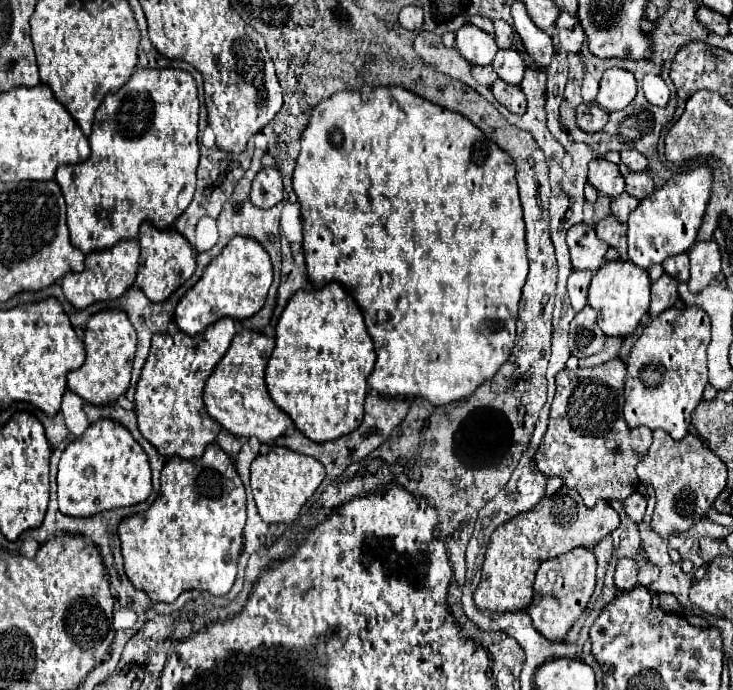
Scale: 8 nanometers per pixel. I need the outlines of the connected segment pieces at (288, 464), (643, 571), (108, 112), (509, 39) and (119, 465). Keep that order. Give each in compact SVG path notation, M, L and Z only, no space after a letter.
M273 447L257 455L251 463L251 491L261 519L265 523L293 523L323 479L325 467L315 457L295 453L287 447Z
M647 563L639 569L639 585L647 587L647 589L651 589L651 585L657 581L657 577L659 577L659 567L653 563Z
M137 69L125 87L105 97L95 113L93 133L89 137L89 159L77 165L61 165L55 177L67 203L71 243L79 251L87 255L109 249L117 241L135 239L143 221L149 221L157 229L169 229L177 221L195 193L195 171L199 165L197 115L199 99L195 79L177 69Z
M495 21L495 37L499 49L509 49L513 43L513 27L507 21Z
M101 419L85 435L67 445L59 461L59 511L71 517L91 517L101 511L131 507L151 495L151 469L145 451L131 433L111 419Z

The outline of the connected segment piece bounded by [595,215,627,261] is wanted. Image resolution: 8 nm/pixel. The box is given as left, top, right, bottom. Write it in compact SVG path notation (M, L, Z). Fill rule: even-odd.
M609 215L595 225L595 231L601 241L615 247L619 251L621 259L627 261L627 225L625 223L621 223L617 217Z

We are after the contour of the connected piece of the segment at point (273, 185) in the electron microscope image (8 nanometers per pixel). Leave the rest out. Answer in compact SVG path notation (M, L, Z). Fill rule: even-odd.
M275 167L261 169L253 179L251 203L261 209L269 209L283 199L283 181L281 173Z

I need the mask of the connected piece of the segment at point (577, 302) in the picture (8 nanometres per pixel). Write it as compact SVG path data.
M573 271L569 275L567 293L569 293L575 313L579 313L587 305L587 289L589 289L591 277L593 277L593 273L589 273L589 271Z

